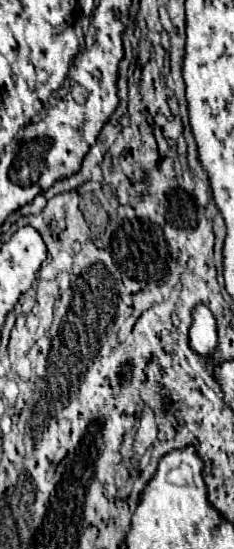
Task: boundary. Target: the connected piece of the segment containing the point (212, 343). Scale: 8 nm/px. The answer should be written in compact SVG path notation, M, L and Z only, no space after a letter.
M198 304L192 312L192 326L190 326L190 348L200 356L210 356L218 346L218 330L216 320L206 304Z

